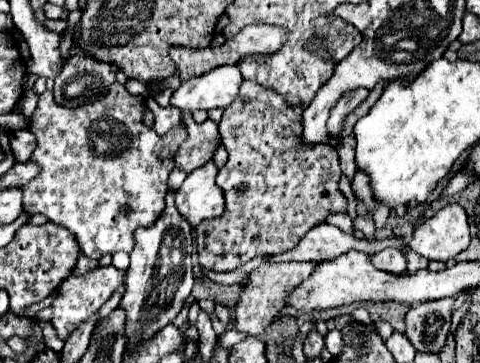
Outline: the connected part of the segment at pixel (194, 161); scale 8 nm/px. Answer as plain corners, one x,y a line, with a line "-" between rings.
184,113
184,123
188,139
180,145
176,153
176,167
184,169
186,173
192,173
214,157
214,151
220,145
220,135
214,121
208,119
201,124
194,123
192,113

